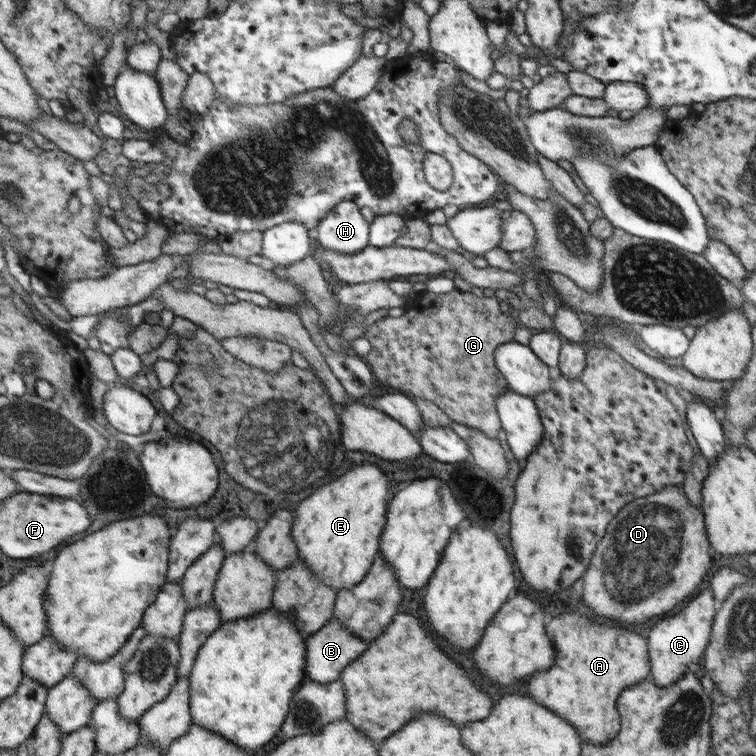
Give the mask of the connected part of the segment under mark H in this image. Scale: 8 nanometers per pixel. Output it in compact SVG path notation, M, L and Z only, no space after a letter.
M343 200L330 210L316 234L318 246L340 254L356 254L369 245L368 222L351 200Z

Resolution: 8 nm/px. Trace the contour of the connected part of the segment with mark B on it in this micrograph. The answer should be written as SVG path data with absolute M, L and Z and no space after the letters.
M334 616L328 624L306 637L306 643L308 648L306 680L320 684L340 679L343 670L370 645L370 642L352 636Z

